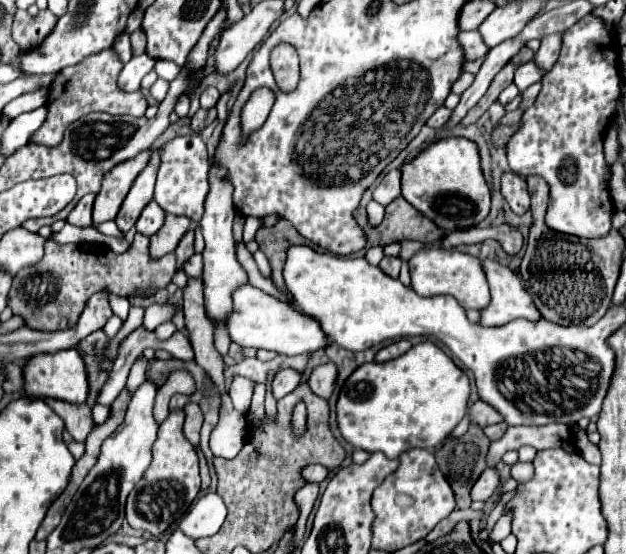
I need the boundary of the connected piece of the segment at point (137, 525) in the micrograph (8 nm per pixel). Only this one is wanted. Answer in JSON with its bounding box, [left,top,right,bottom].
[126,411,201,535]

